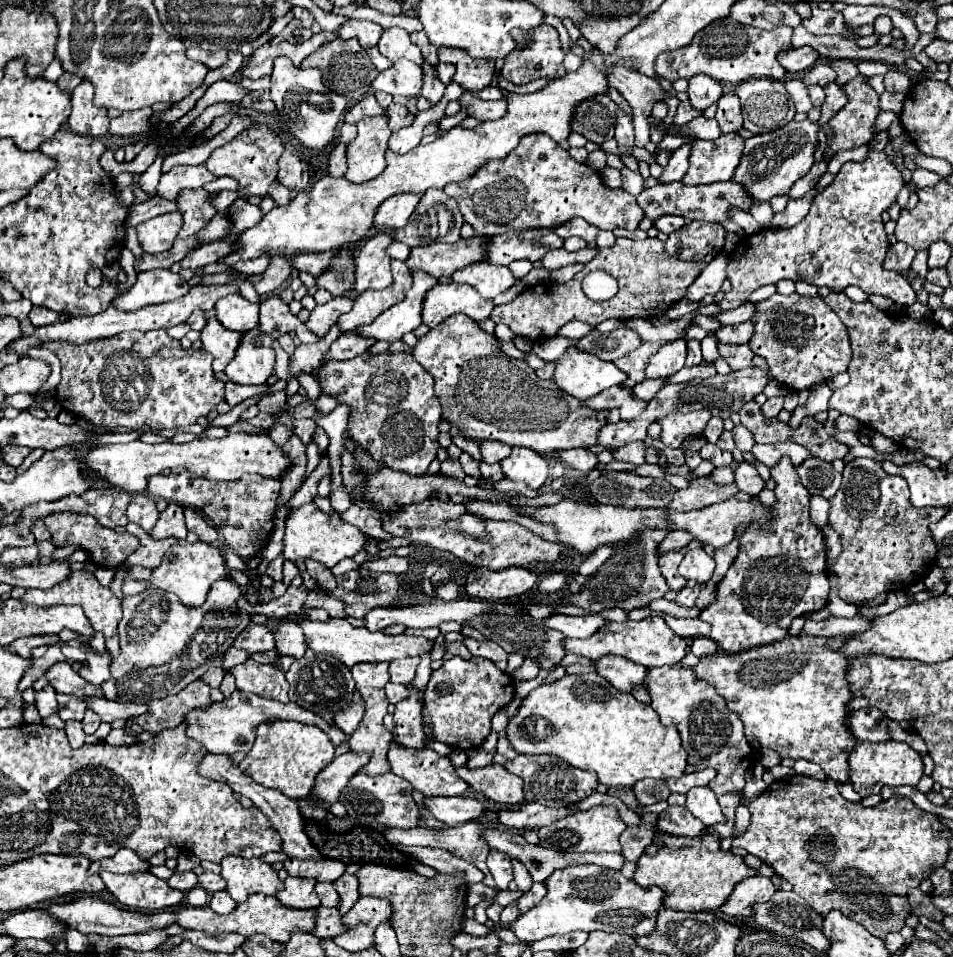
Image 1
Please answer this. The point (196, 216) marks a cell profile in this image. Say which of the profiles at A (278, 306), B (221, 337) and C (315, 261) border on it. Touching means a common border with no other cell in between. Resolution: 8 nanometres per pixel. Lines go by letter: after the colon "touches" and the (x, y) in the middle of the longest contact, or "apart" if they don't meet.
A: apart
B: apart
C: apart

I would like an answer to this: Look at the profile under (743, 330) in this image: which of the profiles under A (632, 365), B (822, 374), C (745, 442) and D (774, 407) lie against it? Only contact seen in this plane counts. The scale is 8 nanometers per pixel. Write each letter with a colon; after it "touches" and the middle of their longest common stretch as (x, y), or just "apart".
A: apart
B: touches (753, 331)
C: apart
D: apart

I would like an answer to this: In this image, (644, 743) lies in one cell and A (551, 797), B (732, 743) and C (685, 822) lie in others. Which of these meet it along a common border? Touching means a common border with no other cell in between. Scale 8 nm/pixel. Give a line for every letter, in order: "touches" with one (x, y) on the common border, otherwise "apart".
A: touches (564, 759)
B: touches (676, 729)
C: apart

